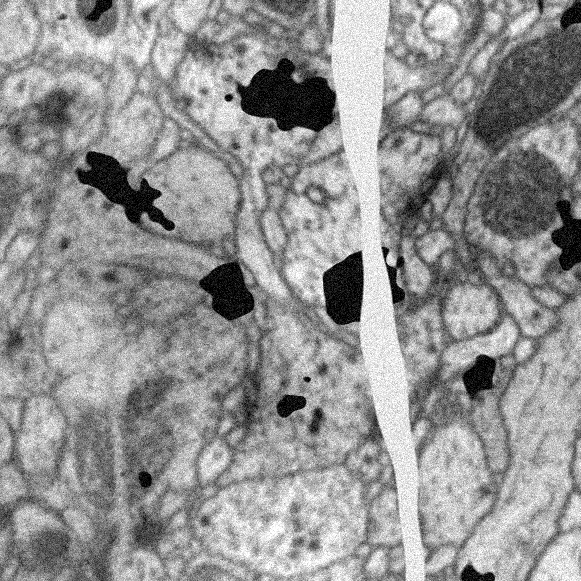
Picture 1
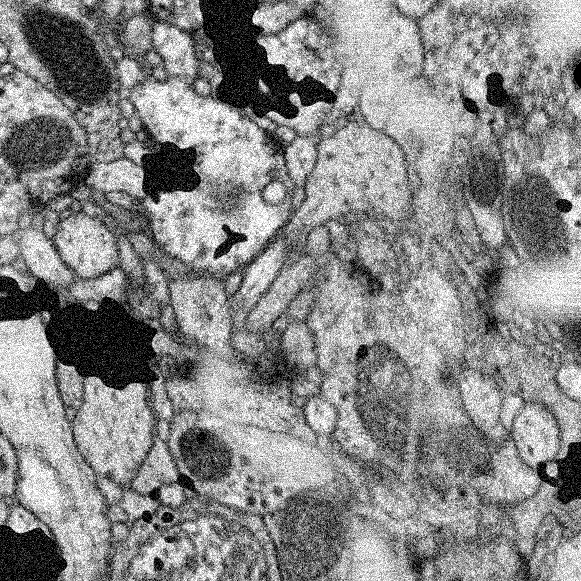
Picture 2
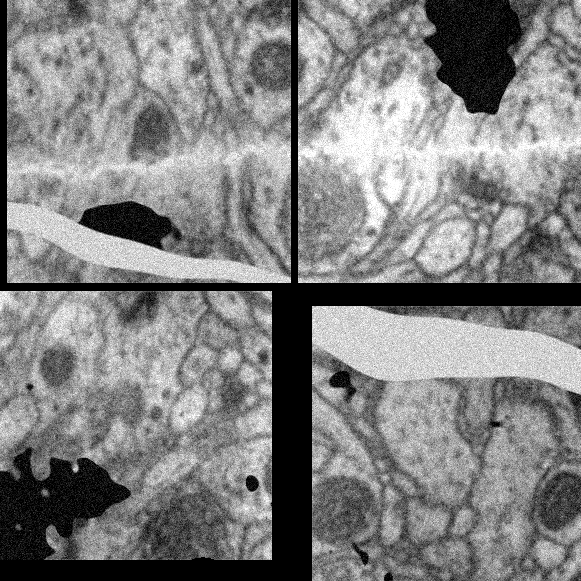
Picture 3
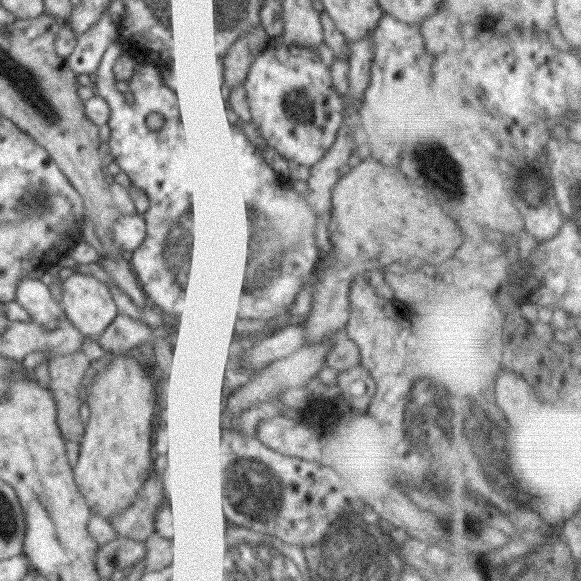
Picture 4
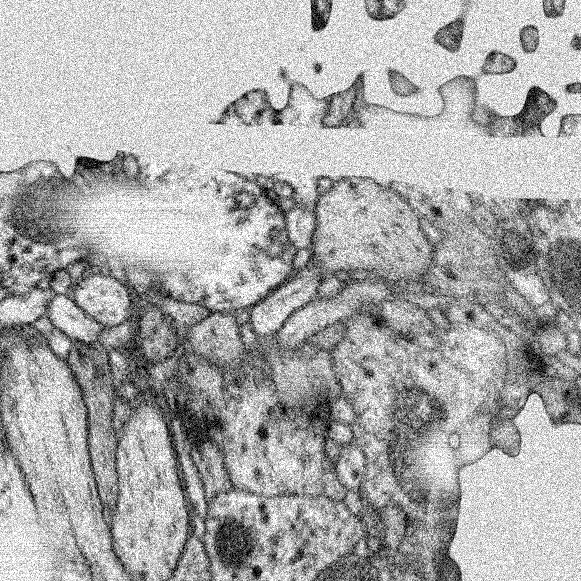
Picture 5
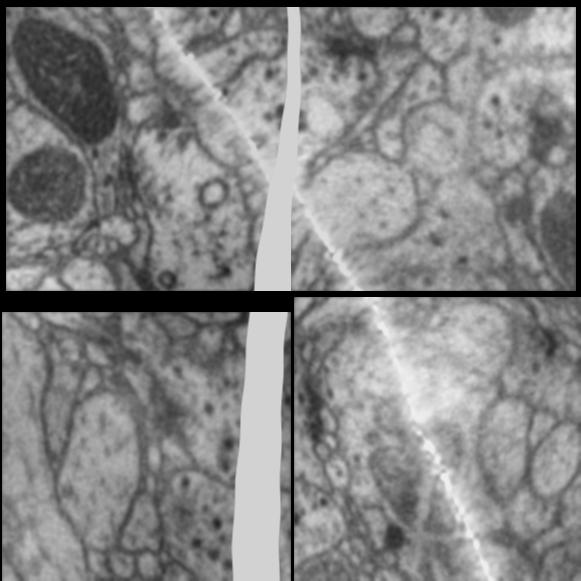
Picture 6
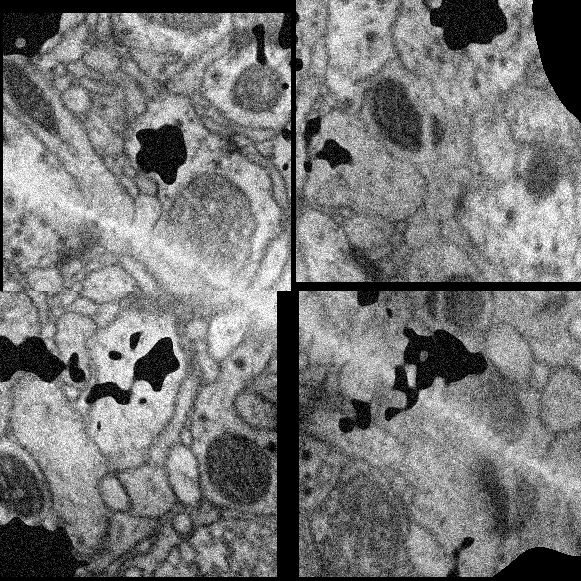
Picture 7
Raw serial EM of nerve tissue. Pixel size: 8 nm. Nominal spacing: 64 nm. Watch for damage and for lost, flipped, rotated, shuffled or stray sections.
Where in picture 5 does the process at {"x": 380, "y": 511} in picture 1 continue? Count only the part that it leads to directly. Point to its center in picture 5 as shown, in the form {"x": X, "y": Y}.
{"x": 194, "y": 569}

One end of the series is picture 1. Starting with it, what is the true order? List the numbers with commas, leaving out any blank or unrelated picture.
1, 6, 5, 2, 4, 3, 7

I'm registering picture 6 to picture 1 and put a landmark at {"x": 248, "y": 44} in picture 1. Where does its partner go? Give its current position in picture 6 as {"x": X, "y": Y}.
{"x": 306, "y": 36}

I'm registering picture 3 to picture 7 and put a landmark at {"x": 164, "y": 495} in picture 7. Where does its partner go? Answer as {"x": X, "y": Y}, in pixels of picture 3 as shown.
{"x": 417, "y": 525}

